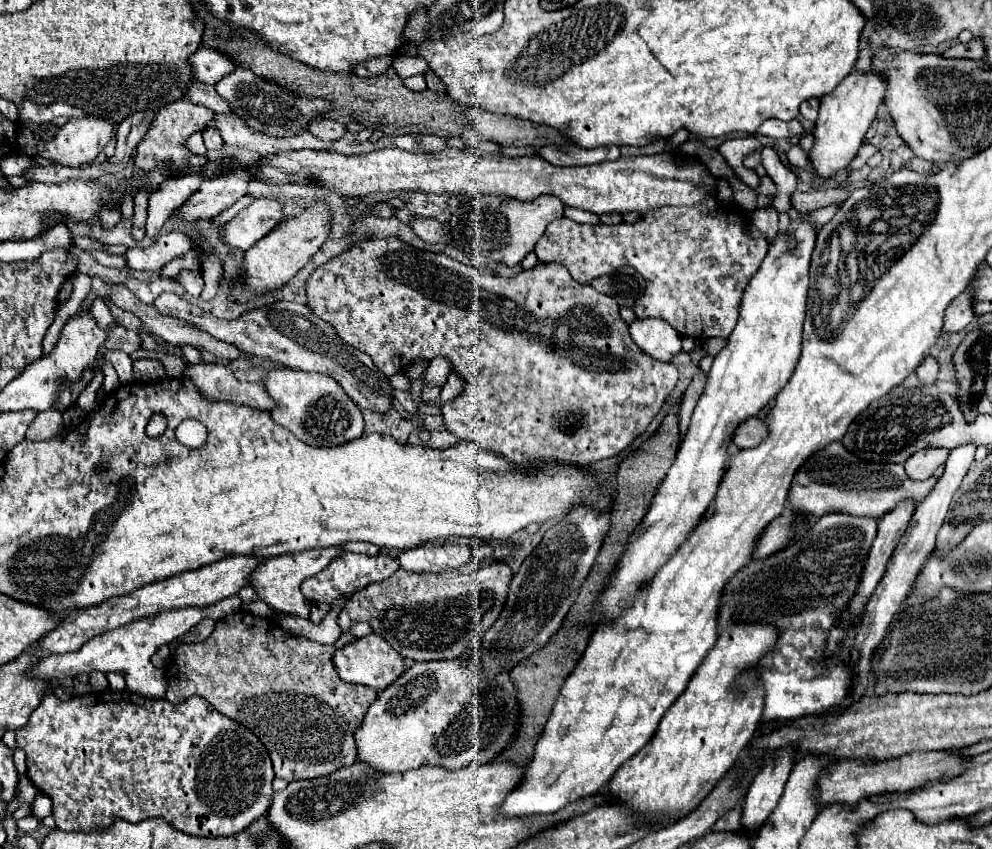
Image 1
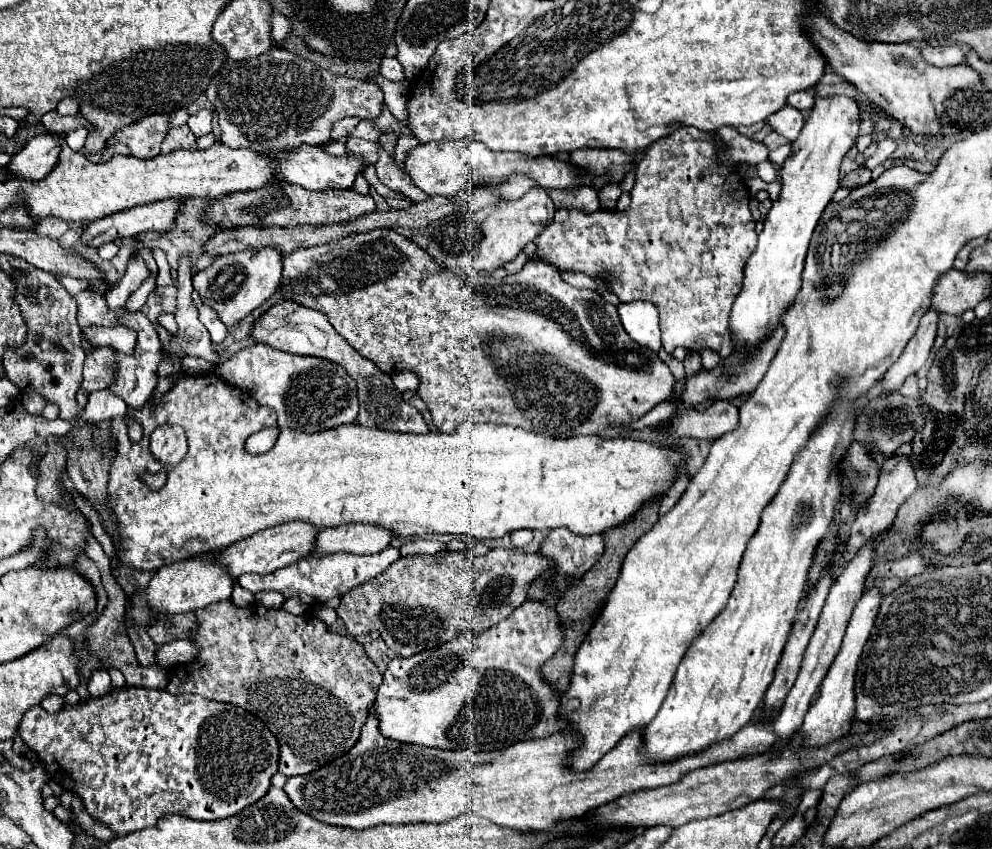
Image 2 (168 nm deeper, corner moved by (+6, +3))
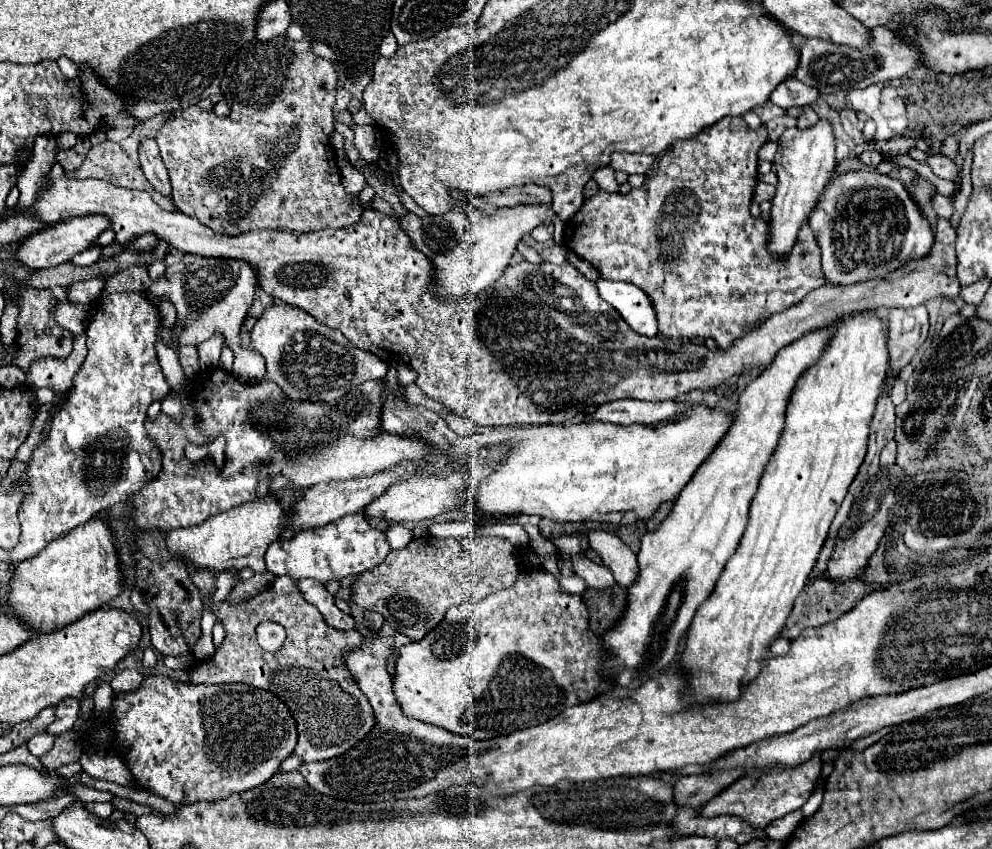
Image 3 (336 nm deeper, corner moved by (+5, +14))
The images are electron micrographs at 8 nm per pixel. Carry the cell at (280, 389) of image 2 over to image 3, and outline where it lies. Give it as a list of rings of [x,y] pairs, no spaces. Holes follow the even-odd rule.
[[[273,304],[257,320],[253,332],[253,350],[267,362],[265,380],[281,386],[285,396],[293,400],[331,402],[347,394],[365,380],[379,380],[389,366],[371,352],[355,348],[339,330],[317,322],[305,310],[291,304]]]

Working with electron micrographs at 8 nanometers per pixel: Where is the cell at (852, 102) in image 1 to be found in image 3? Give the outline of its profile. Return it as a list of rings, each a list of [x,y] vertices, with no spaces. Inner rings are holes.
[[[819,120],[809,130],[789,128],[779,138],[779,148],[773,160],[775,174],[779,178],[777,194],[773,198],[771,208],[771,242],[769,248],[775,254],[789,254],[801,224],[813,212],[813,206],[823,192],[825,184],[835,176],[835,142],[833,128],[827,120]]]

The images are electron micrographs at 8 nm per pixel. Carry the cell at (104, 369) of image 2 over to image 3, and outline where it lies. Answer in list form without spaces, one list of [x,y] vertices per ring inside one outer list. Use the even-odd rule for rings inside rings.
[[[85,334],[75,336],[73,352],[67,360],[55,360],[53,356],[45,356],[43,360],[35,360],[27,370],[27,384],[31,388],[51,388],[53,392],[67,392],[71,388],[71,378],[79,370],[81,362],[87,356]]]

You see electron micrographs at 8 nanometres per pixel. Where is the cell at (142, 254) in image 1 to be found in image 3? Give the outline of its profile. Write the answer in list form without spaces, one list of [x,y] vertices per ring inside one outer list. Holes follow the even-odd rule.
[[[102,246],[92,247],[87,252],[79,252],[79,256],[71,258],[71,264],[77,264],[77,266],[91,266],[91,264],[95,264],[100,258],[101,248]]]

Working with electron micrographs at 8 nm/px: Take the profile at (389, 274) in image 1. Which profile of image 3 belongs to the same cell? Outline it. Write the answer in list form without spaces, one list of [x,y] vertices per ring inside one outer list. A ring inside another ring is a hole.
[[[59,164],[51,168],[49,190],[41,194],[37,204],[27,212],[39,214],[39,218],[49,224],[57,224],[75,216],[101,214],[111,220],[111,230],[115,232],[115,240],[119,244],[127,244],[131,238],[139,238],[143,234],[155,234],[185,254],[195,254],[201,258],[243,260],[255,268],[257,282],[269,296],[297,306],[323,324],[341,330],[355,348],[367,350],[387,364],[405,364],[413,368],[417,372],[415,384],[429,398],[441,402],[449,412],[465,416],[481,426],[567,424],[573,422],[585,404],[599,406],[619,398],[637,398],[649,402],[675,400],[677,396],[695,388],[717,388],[735,372],[767,366],[783,346],[795,342],[807,332],[813,332],[815,328],[825,328],[839,314],[843,316],[869,308],[879,310],[883,316],[889,308],[915,308],[937,296],[953,300],[961,292],[955,274],[956,229],[949,220],[939,218],[931,256],[925,256],[923,260],[911,260],[911,264],[905,264],[903,268],[889,272],[879,280],[867,280],[853,286],[823,284],[815,292],[809,292],[799,304],[793,304],[791,308],[785,308],[783,312],[765,320],[765,324],[755,332],[747,332],[747,336],[739,338],[729,350],[711,352],[703,344],[671,344],[671,340],[661,340],[659,336],[647,338],[633,332],[615,312],[615,308],[603,302],[603,298],[597,294],[595,282],[587,280],[571,264],[555,266],[547,262],[519,262],[509,266],[505,274],[479,296],[463,296],[459,300],[435,294],[431,296],[431,292],[427,292],[427,284],[431,282],[433,266],[427,256],[411,246],[397,218],[389,218],[371,208],[361,214],[359,222],[337,230],[327,228],[311,234],[261,230],[239,236],[225,236],[213,232],[193,216],[187,216],[179,210],[161,210],[143,190],[119,188],[95,178],[69,180],[63,174],[65,172]]]

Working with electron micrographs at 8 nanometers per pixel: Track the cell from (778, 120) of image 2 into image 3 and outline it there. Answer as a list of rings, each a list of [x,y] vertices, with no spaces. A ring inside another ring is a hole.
[[[805,106],[805,108],[803,108],[803,114],[799,116],[799,124],[797,124],[797,128],[801,128],[801,130],[811,128],[817,120],[819,120],[819,116],[813,112],[813,108],[811,108],[811,106]]]

